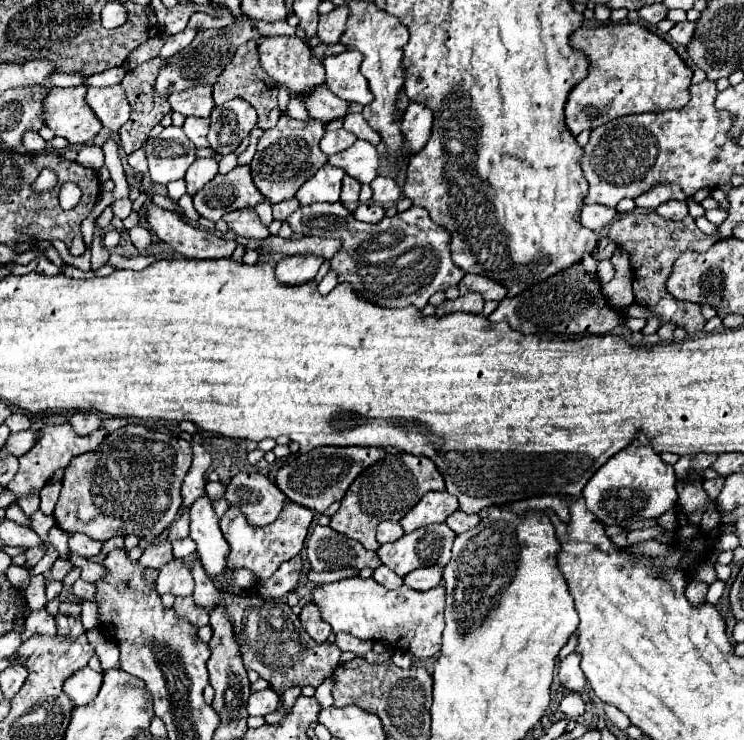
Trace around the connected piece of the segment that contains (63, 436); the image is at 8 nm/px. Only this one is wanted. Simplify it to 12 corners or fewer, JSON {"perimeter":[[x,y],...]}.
{"perimeter":[[45,424],[7,484],[17,498],[41,492],[73,456],[95,450],[103,428],[77,436]]}

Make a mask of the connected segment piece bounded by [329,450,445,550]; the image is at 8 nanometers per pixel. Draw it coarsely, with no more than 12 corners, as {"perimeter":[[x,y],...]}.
{"perimeter":[[391,450],[349,486],[331,528],[377,550],[443,476],[425,456]]}

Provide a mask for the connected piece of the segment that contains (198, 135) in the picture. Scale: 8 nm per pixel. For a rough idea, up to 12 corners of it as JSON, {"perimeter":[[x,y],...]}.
{"perimeter":[[185,118],[183,132],[197,148],[207,148],[209,118]]}

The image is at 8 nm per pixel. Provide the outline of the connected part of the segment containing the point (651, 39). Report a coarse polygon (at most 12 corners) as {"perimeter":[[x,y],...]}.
{"perimeter":[[639,24],[579,28],[573,136],[689,102],[693,72]]}

